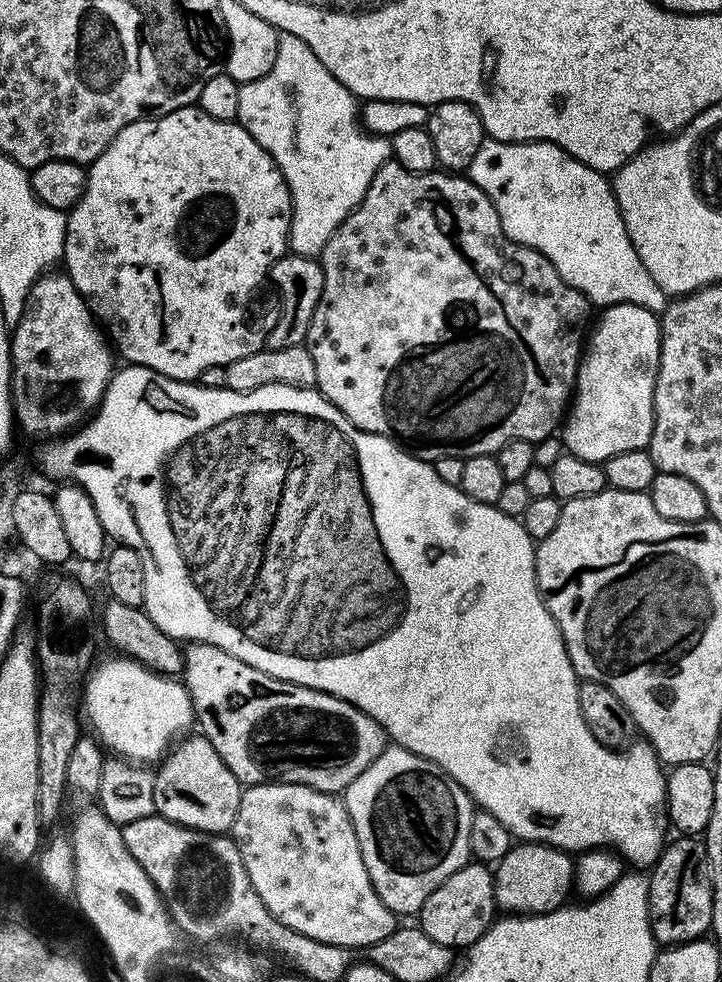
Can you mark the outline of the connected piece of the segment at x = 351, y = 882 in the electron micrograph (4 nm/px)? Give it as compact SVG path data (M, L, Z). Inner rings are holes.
M253 784L241 791L238 814L236 821L232 823L230 835L240 848L242 862L246 866L246 874L250 874L250 882L254 886L254 890L258 890L258 898L262 898L266 910L270 910L270 914L275 920L282 922L282 926L290 926L290 930L298 930L298 934L306 934L306 938L314 938L318 942L326 942L353 950L359 950L359 948L367 950L374 942L382 942L382 938L386 938L398 927L397 913L391 912L382 902L382 898L378 898L378 894L370 882L366 862L362 862L362 850L358 846L358 838L354 834L354 826L350 822L350 814L339 795L314 790L310 786L301 784Z

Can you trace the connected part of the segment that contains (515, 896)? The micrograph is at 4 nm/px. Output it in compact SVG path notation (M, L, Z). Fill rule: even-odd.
M531 842L513 843L512 849L494 865L494 898L497 909L504 914L519 914L521 916L537 916L553 912L569 903L568 895L573 895L572 879L574 878L574 860L562 848L549 844L533 844Z

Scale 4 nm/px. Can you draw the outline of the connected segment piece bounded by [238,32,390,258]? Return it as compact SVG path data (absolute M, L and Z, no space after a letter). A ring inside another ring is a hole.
M289 32L281 35L276 57L274 58L274 66L270 66L267 74L254 82L240 85L238 114L240 115L238 121L240 125L256 139L258 146L262 146L267 150L270 158L274 158L274 162L282 170L282 174L288 183L288 189L292 195L292 221L290 222L290 234L288 235L289 249L298 256L319 257L320 251L324 249L326 242L334 234L334 230L338 230L338 226L343 220L362 202L362 198L370 190L370 182L374 182L374 176L378 174L378 170L389 160L389 137L374 136L367 131L361 130L362 121L358 115L357 97L353 96L350 90L346 90L346 86L342 86L342 82L338 82L334 78L334 74L330 74L330 70L326 70L326 66L322 66L322 62L318 62L318 54L314 54L314 50L310 50L310 46L306 46L306 42L302 42L302 38L298 38Z

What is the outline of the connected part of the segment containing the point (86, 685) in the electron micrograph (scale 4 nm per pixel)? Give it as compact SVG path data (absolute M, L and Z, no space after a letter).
M112 654L108 661L97 663L83 681L82 700L83 696L84 712L95 739L109 753L141 766L163 760L177 737L194 724L192 699L183 683L126 655Z

